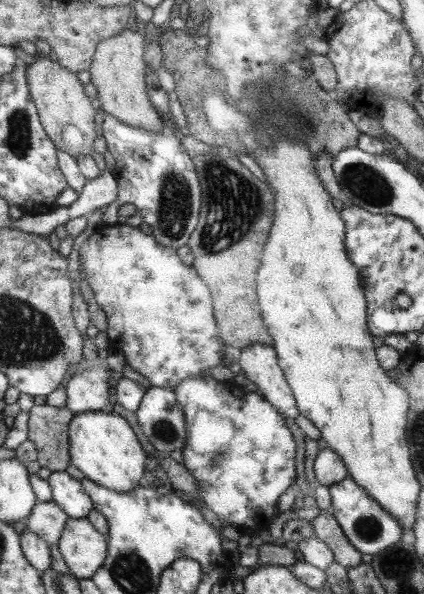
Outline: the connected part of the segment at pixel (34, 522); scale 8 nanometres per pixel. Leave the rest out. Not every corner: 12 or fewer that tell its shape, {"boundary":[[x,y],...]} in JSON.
{"boundary":[[54,501],[36,503],[28,529],[58,544],[68,515]]}

